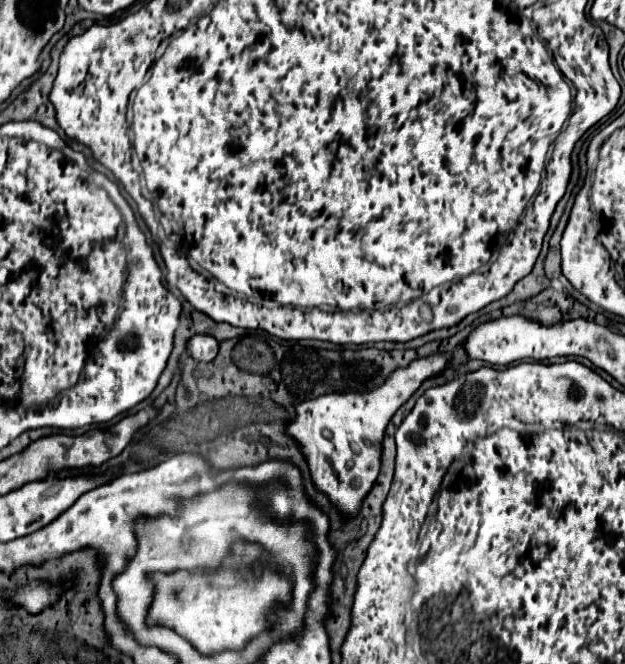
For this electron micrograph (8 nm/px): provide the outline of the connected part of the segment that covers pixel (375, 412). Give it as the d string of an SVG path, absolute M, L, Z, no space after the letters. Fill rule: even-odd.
M445 354L429 356L425 360L415 360L413 364L409 364L409 368L401 368L401 370L393 372L393 376L381 388L375 388L373 392L367 392L367 394L353 394L353 392L351 394L325 394L325 396L319 396L317 400L297 404L297 418L289 424L287 432L301 444L301 448L309 460L309 468L311 468L317 488L321 492L325 492L339 506L339 510L345 516L355 516L359 512L365 494L371 490L371 486L379 474L381 440L383 440L385 428L387 428L391 416L395 414L395 410L401 404L405 404L405 400L421 386L421 382L425 378L443 372L447 366L449 366L449 356L445 356Z

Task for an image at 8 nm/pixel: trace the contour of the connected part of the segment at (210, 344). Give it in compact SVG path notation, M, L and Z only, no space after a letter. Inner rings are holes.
M193 336L187 344L189 352L193 358L201 360L201 362L211 362L217 354L219 354L219 342L213 336Z

